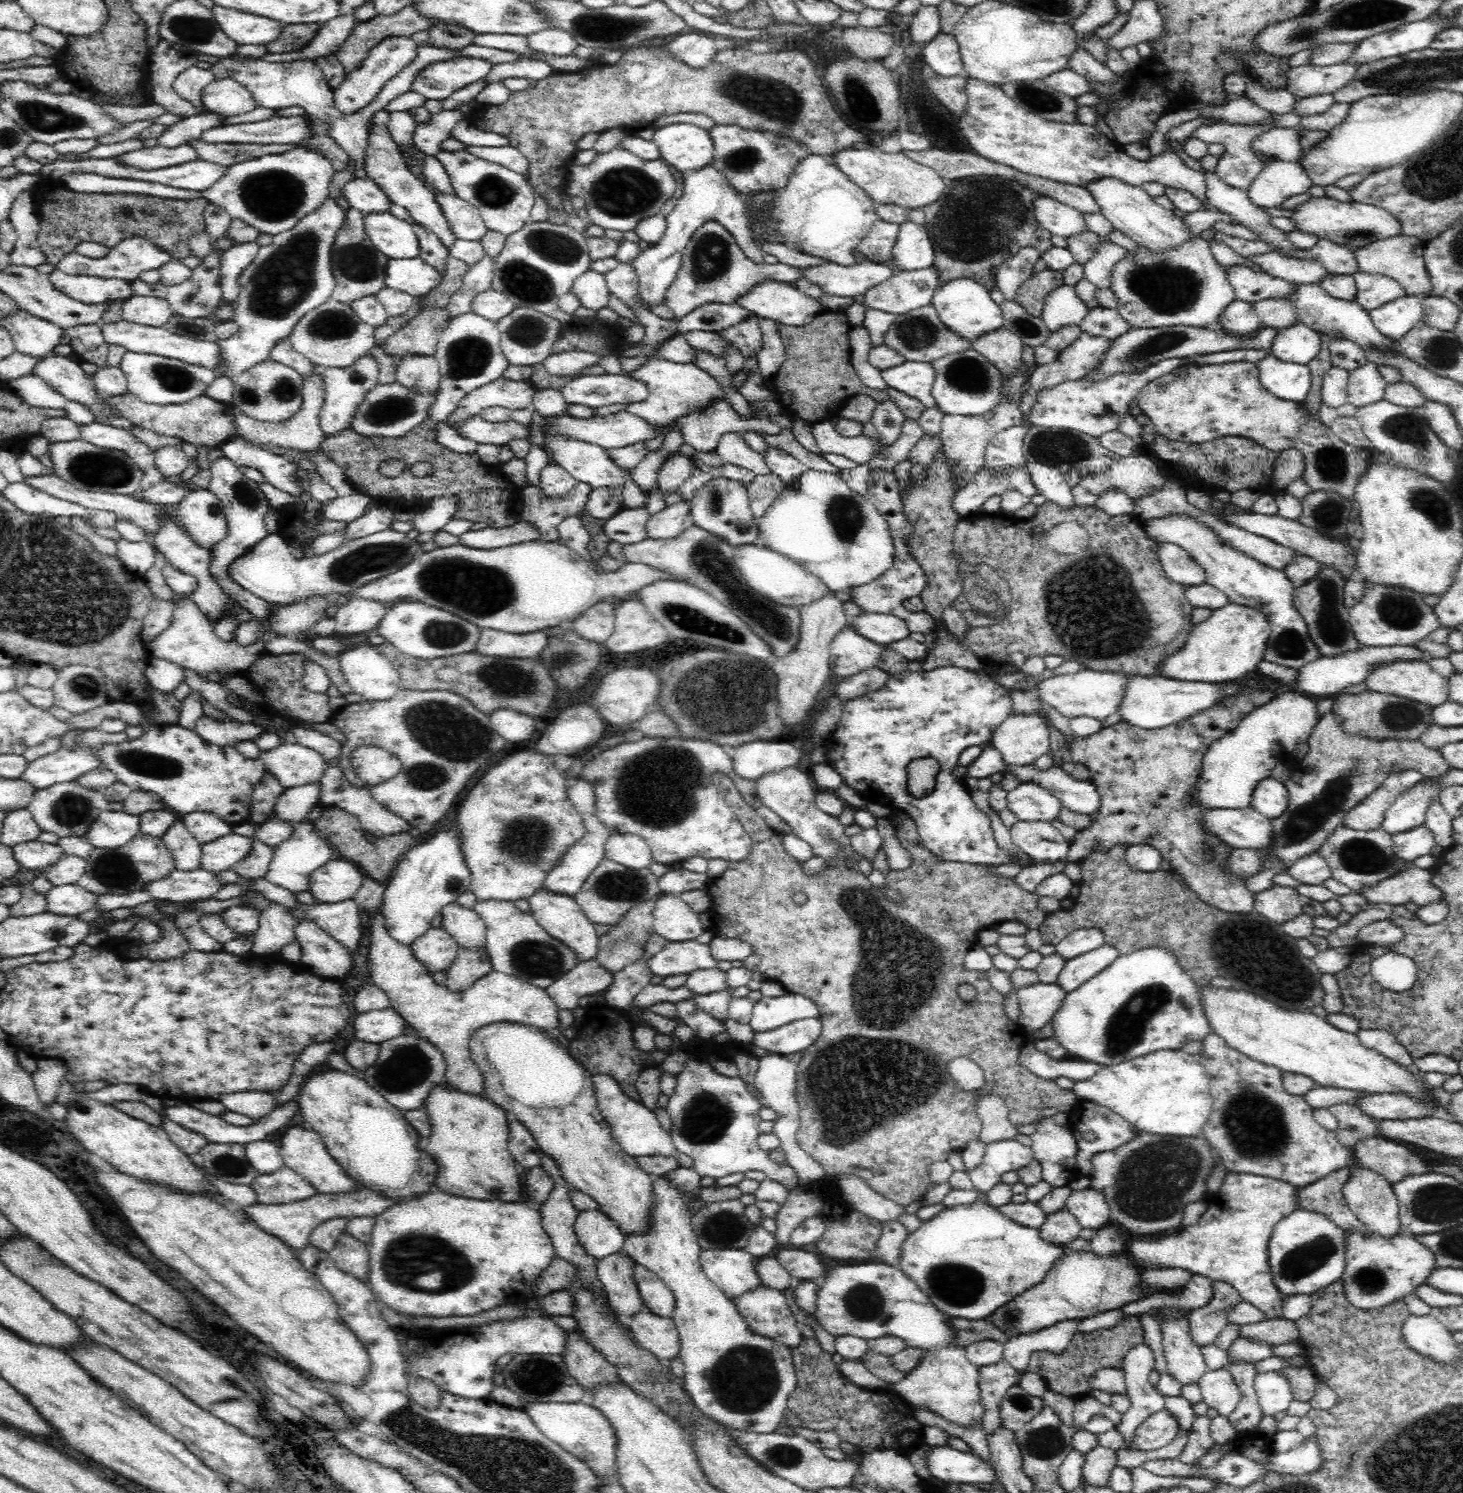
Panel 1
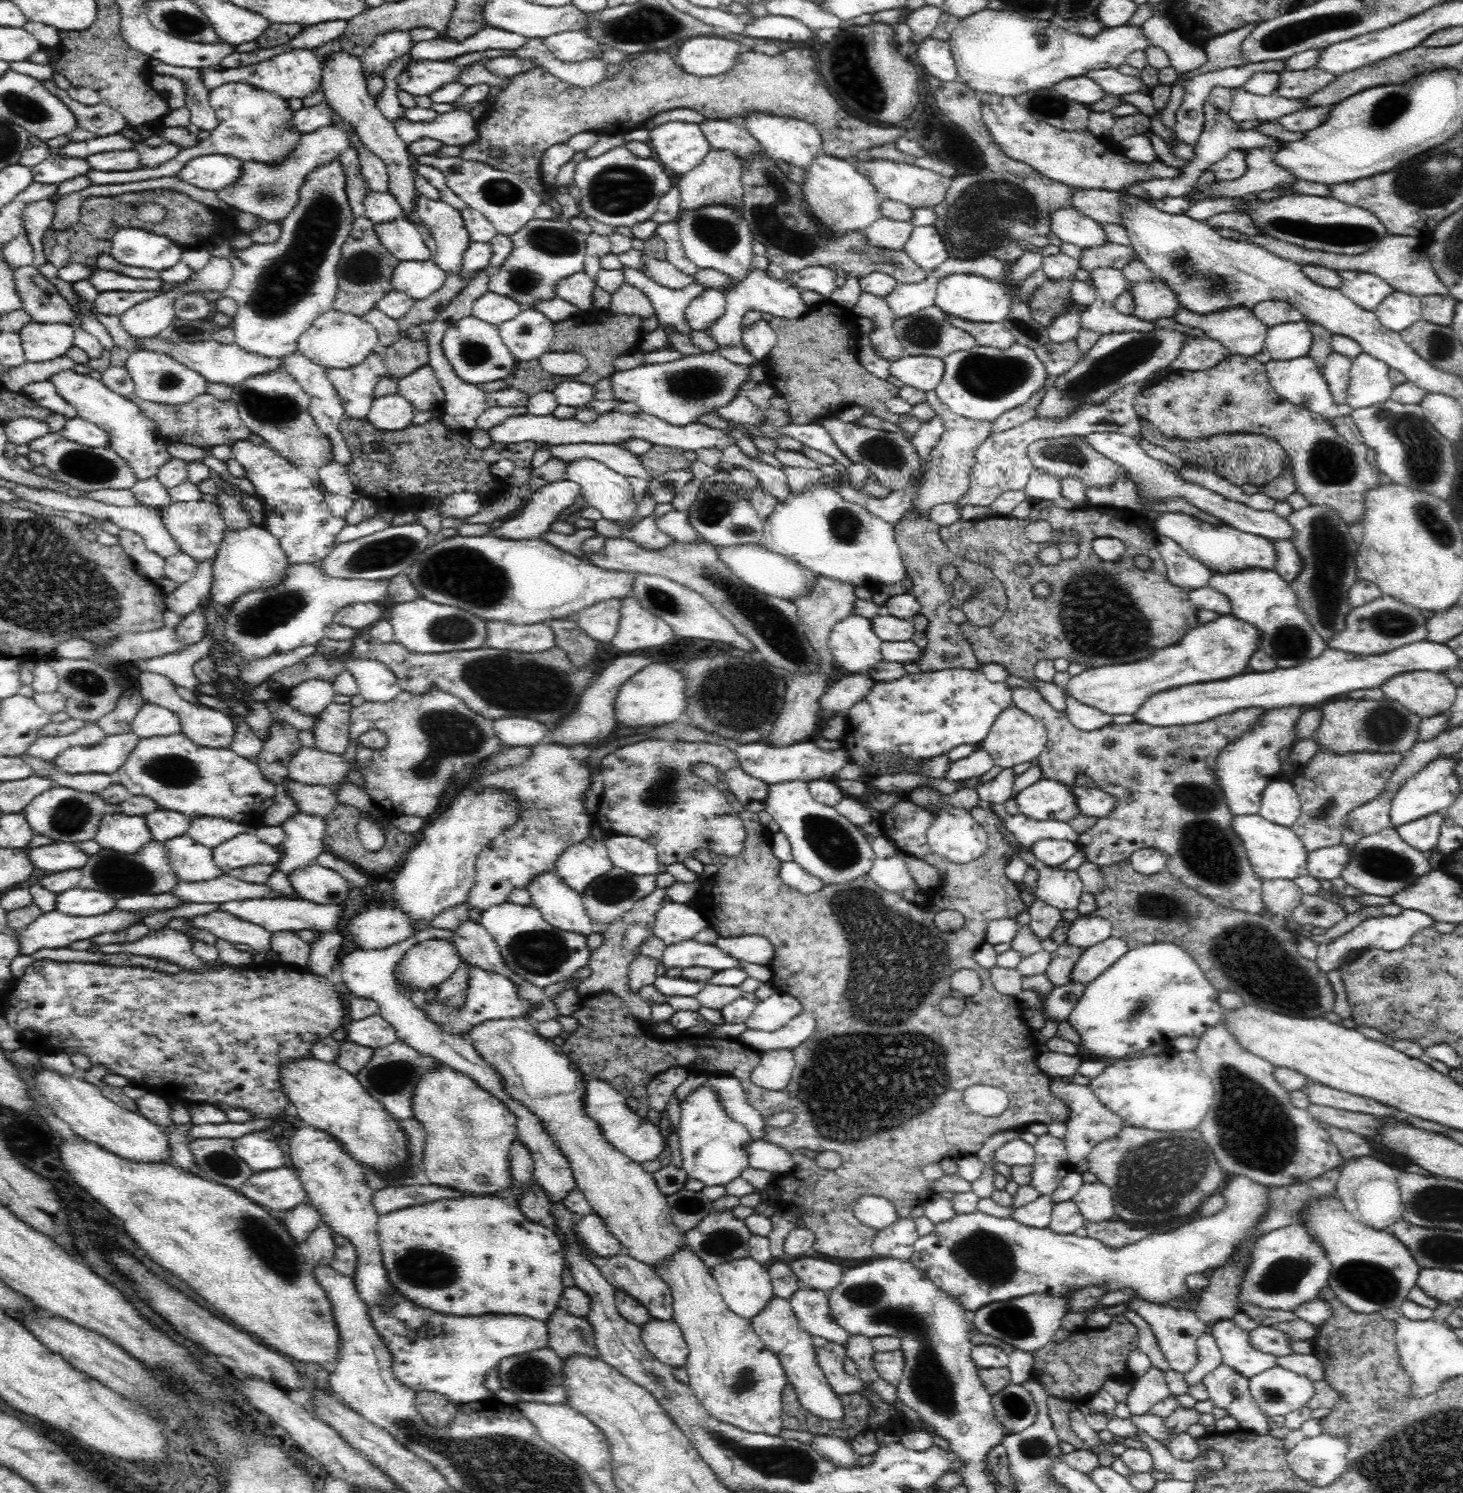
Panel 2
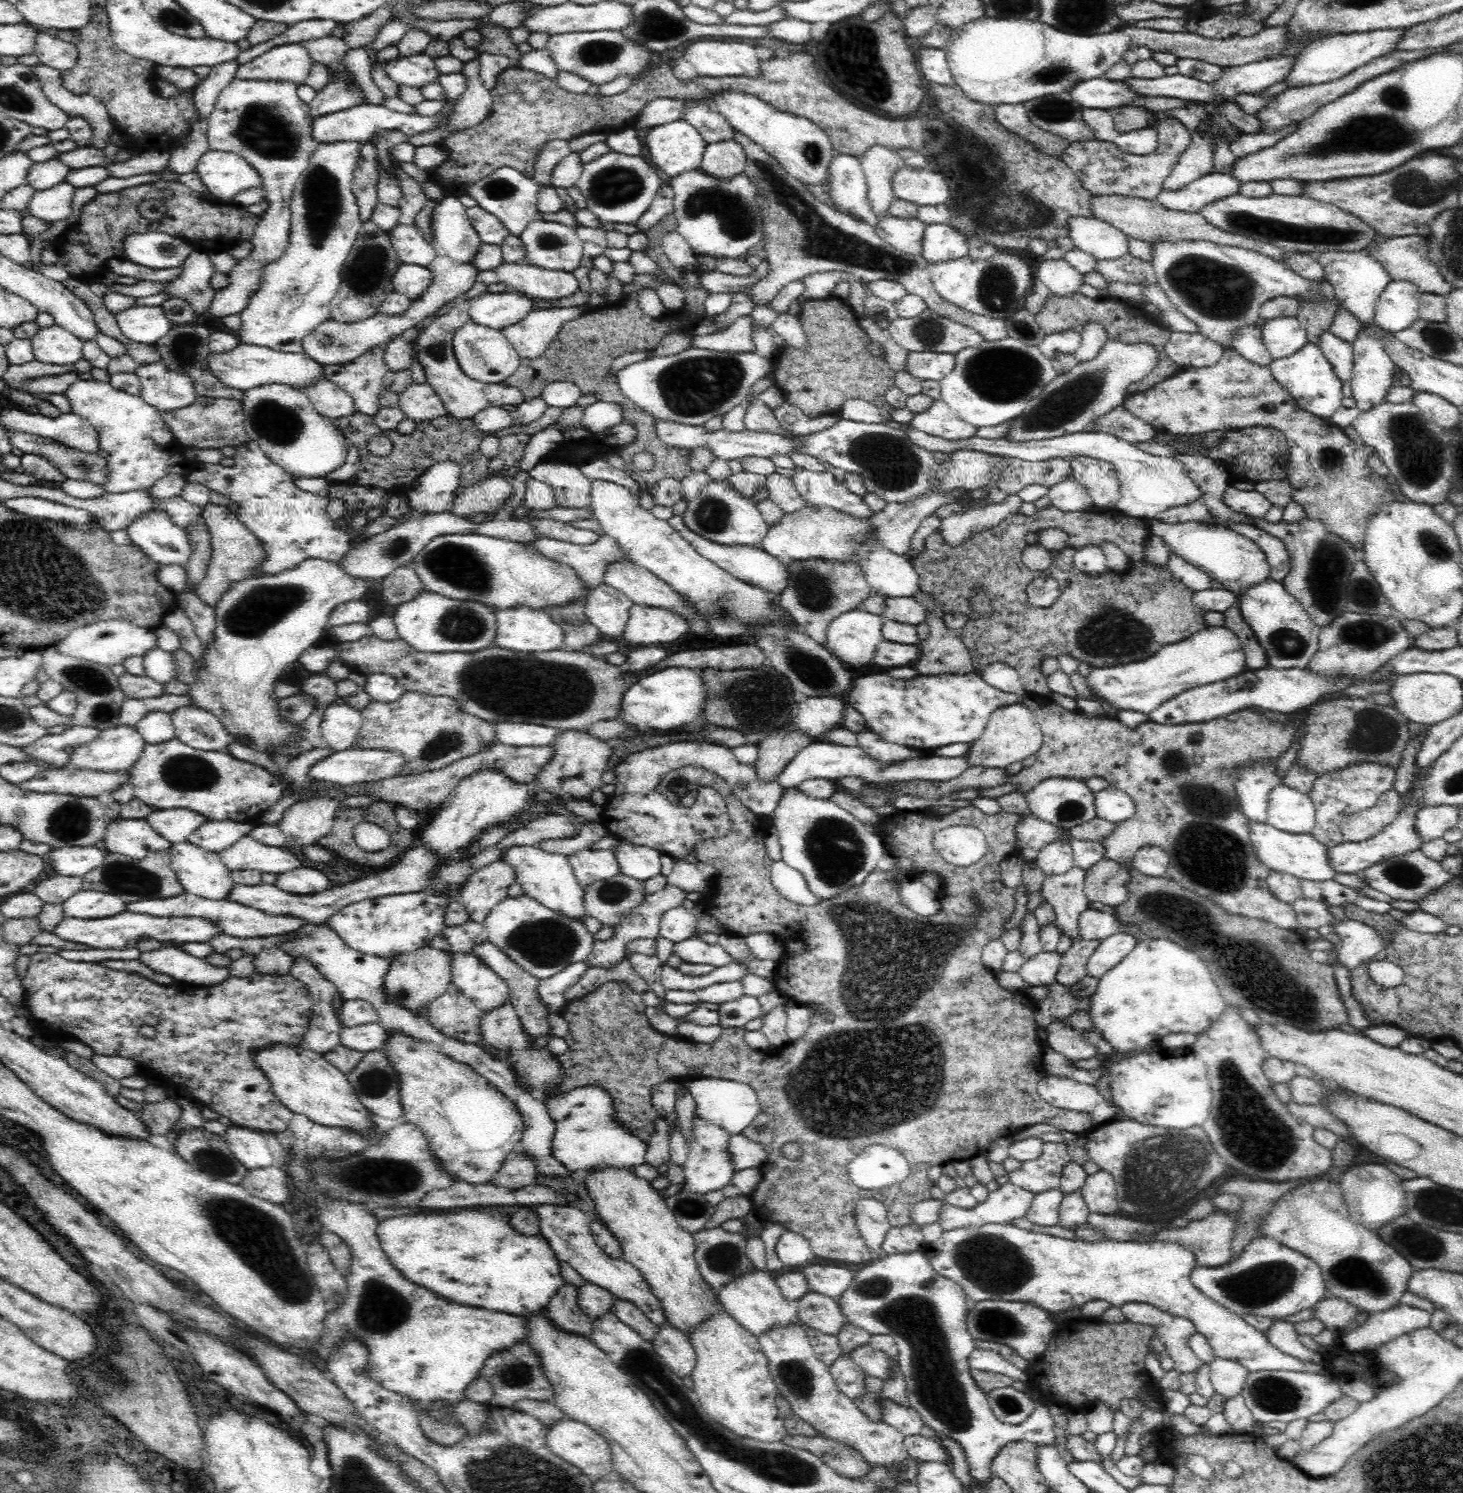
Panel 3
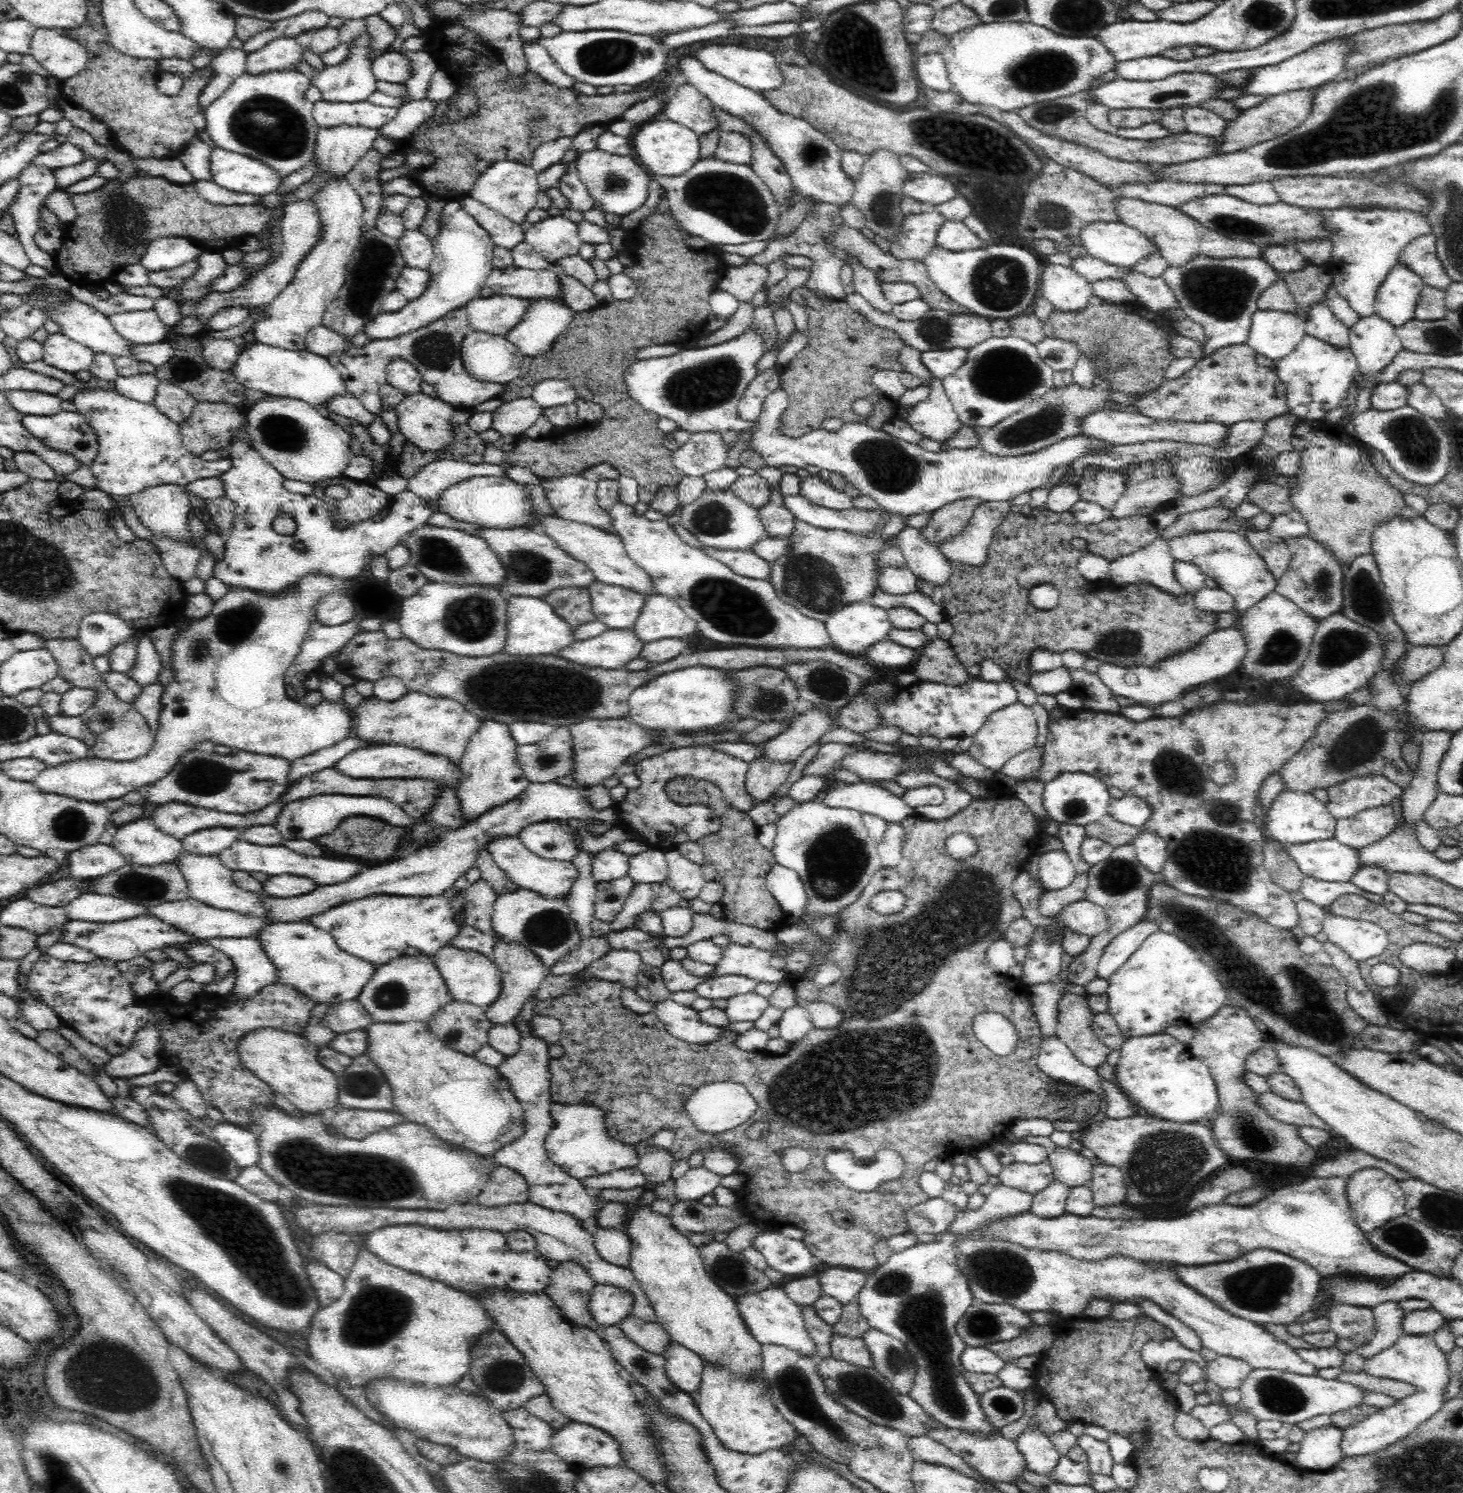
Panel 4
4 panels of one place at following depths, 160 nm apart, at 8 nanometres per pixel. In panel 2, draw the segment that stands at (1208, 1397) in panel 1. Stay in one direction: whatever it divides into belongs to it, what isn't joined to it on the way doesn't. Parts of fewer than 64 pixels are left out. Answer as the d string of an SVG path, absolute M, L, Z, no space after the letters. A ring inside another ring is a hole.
M1220 1364L1203 1378L1203 1383L1216 1407L1223 1408L1239 1422L1241 1430L1268 1435L1264 1415L1248 1390L1249 1379L1227 1364Z

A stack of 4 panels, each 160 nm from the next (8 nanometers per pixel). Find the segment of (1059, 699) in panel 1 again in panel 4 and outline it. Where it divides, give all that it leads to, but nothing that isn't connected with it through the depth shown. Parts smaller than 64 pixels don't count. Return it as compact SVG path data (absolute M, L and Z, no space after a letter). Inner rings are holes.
M1234 626L1216 629L1203 638L1198 646L1163 660L1157 667L1138 665L1126 668L1115 664L1101 663L1096 674L1116 697L1132 698L1132 700L1150 707L1152 704L1161 705L1170 702L1170 700L1188 692L1192 686L1198 687L1204 682L1212 683L1214 680L1222 680L1230 672L1239 670L1240 662L1242 662L1246 651L1243 634L1238 626Z

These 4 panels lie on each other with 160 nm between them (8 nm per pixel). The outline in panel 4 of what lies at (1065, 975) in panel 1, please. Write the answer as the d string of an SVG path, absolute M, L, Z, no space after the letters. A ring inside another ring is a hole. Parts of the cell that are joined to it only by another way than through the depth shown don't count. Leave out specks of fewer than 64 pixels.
M1142 918L1134 926L1115 936L1100 957L1098 977L1108 980L1140 948L1146 938L1158 930L1159 922Z

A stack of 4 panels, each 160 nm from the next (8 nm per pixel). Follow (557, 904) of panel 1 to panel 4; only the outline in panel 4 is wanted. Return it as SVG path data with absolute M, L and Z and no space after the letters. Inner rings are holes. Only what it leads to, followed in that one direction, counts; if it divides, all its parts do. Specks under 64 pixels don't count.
M494 836L486 842L485 849L491 854L491 861L496 863L519 889L532 890L544 898L565 897L579 875L573 863L544 860L534 855L526 849L518 836Z

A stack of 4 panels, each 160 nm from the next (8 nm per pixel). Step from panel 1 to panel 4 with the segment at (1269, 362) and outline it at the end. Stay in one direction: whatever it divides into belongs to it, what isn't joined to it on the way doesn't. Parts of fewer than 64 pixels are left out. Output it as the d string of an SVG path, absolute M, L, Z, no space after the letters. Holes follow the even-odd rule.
M1308 334L1290 354L1275 364L1277 375L1287 388L1288 412L1302 420L1322 420L1326 412L1334 410L1346 398L1353 374L1358 372L1350 346L1338 348Z

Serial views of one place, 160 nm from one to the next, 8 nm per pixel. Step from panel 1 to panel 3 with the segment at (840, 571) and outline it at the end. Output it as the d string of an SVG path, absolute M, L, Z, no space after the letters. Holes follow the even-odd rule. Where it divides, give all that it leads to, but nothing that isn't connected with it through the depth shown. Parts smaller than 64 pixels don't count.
M806 507L798 512L784 514L781 521L773 527L761 541L760 548L774 558L780 558L782 564L788 560L826 559L846 563L858 563L874 594L886 598L910 598L919 590L919 575L914 571L907 556L897 556L890 550L877 544L867 533L870 525L863 519L838 512L828 507Z

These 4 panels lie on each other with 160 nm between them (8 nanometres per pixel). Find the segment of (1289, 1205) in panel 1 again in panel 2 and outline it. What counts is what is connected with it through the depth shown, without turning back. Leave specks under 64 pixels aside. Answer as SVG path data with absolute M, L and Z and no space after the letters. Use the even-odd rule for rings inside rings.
M1234 1175L1228 1184L1223 1184L1219 1193L1226 1199L1226 1206L1212 1216L1205 1216L1186 1224L1168 1234L1154 1234L1146 1240L1126 1244L1120 1248L1108 1248L1100 1240L1090 1237L1077 1237L1074 1234L1056 1234L1048 1228L1026 1226L1013 1217L1002 1219L976 1211L956 1215L952 1220L934 1225L934 1230L926 1236L921 1236L914 1243L914 1252L909 1262L919 1268L938 1286L940 1290L954 1296L962 1303L967 1311L977 1311L978 1308L994 1302L1013 1300L1024 1296L1059 1296L1068 1297L1086 1286L1103 1287L1106 1292L1125 1291L1130 1289L1135 1298L1160 1306L1170 1306L1176 1309L1196 1310L1200 1304L1201 1295L1187 1287L1186 1279L1191 1274L1204 1273L1208 1268L1222 1266L1230 1256L1236 1244L1240 1244L1248 1232L1260 1222L1266 1208L1266 1185L1258 1184L1244 1175Z

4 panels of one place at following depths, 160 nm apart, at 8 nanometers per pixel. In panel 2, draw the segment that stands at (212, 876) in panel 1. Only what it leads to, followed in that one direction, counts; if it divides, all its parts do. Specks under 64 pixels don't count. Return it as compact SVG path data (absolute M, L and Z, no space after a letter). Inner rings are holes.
M227 874L204 882L179 882L172 893L183 902L194 904L222 904L252 899L294 899L266 884L247 883Z

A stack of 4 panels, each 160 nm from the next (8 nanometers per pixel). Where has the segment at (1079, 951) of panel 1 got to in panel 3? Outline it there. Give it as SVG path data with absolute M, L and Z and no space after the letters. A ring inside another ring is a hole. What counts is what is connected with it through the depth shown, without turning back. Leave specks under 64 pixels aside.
M1087 907L1079 916L1079 933L1084 940L1103 940L1118 932L1119 921L1114 915Z

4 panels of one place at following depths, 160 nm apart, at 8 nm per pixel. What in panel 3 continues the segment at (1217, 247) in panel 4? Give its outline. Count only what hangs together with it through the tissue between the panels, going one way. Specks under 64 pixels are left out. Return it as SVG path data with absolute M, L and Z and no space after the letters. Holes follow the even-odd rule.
M1121 195L1096 196L1092 199L1092 211L1094 211L1094 217L1121 230L1129 238L1143 240L1152 246L1160 241L1170 241L1170 243L1210 241L1222 246L1250 249L1277 261L1282 261L1282 258L1287 253L1283 248L1275 244L1220 230L1208 223L1200 213L1168 210L1162 204L1155 202L1155 200L1124 197Z

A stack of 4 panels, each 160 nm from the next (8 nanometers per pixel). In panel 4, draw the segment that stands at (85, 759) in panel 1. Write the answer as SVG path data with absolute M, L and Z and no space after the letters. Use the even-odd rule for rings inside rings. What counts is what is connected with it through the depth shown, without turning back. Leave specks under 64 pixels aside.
M132 708L124 714L122 720L114 723L112 728L97 735L89 756L126 762L144 756L153 742L154 730L148 726L141 713Z

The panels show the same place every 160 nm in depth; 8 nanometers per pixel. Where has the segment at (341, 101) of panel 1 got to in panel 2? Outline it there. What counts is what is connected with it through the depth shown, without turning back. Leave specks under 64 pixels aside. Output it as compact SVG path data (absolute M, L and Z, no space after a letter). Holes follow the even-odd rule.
M392 30L378 35L359 57L365 75L373 72L383 76L388 64L411 51L413 43L406 30Z

